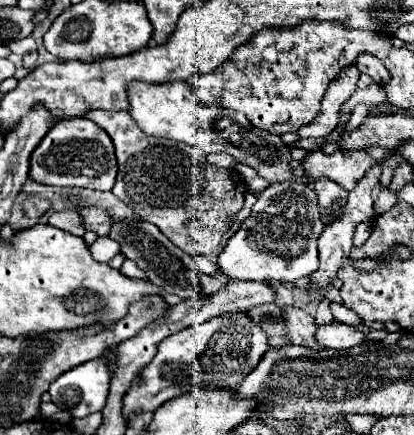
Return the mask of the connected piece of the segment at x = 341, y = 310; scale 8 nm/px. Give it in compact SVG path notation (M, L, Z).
M331 303L331 313L337 321L341 323L349 323L349 325L363 325L361 319L357 319L357 315L353 315L343 303Z

